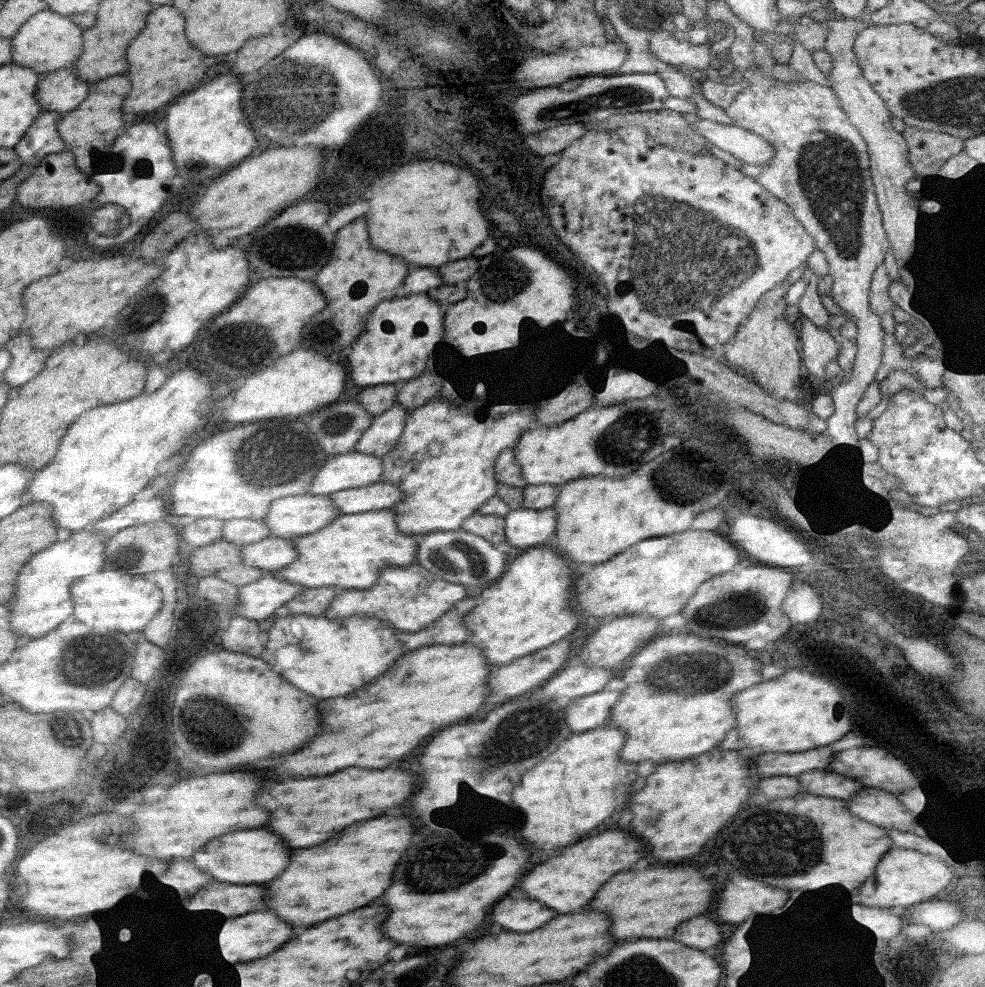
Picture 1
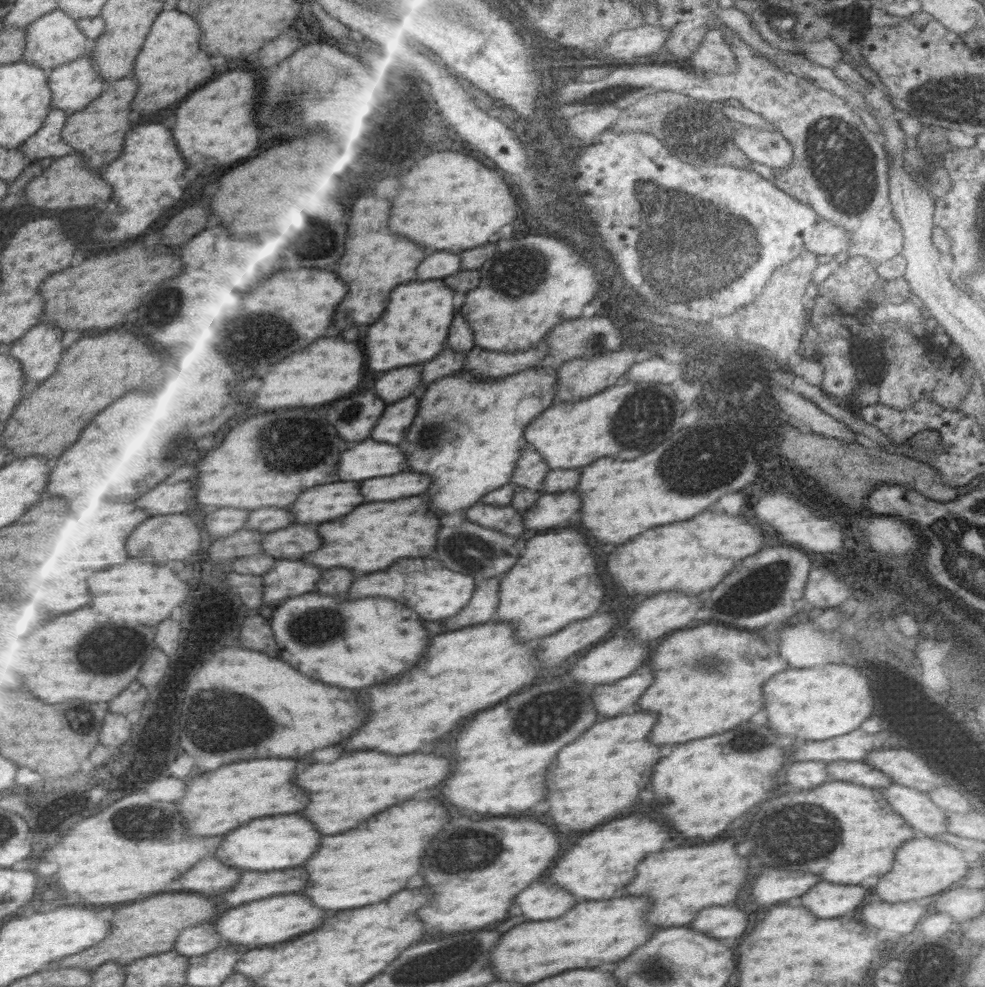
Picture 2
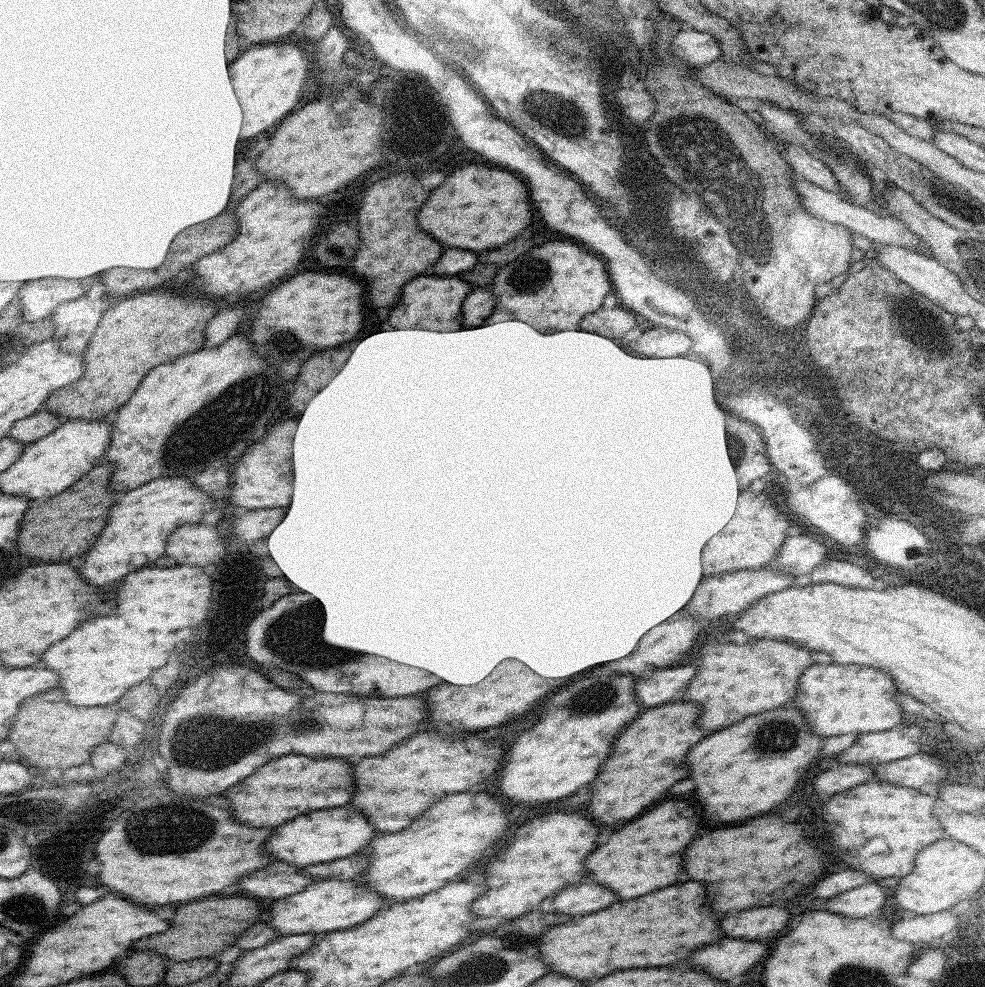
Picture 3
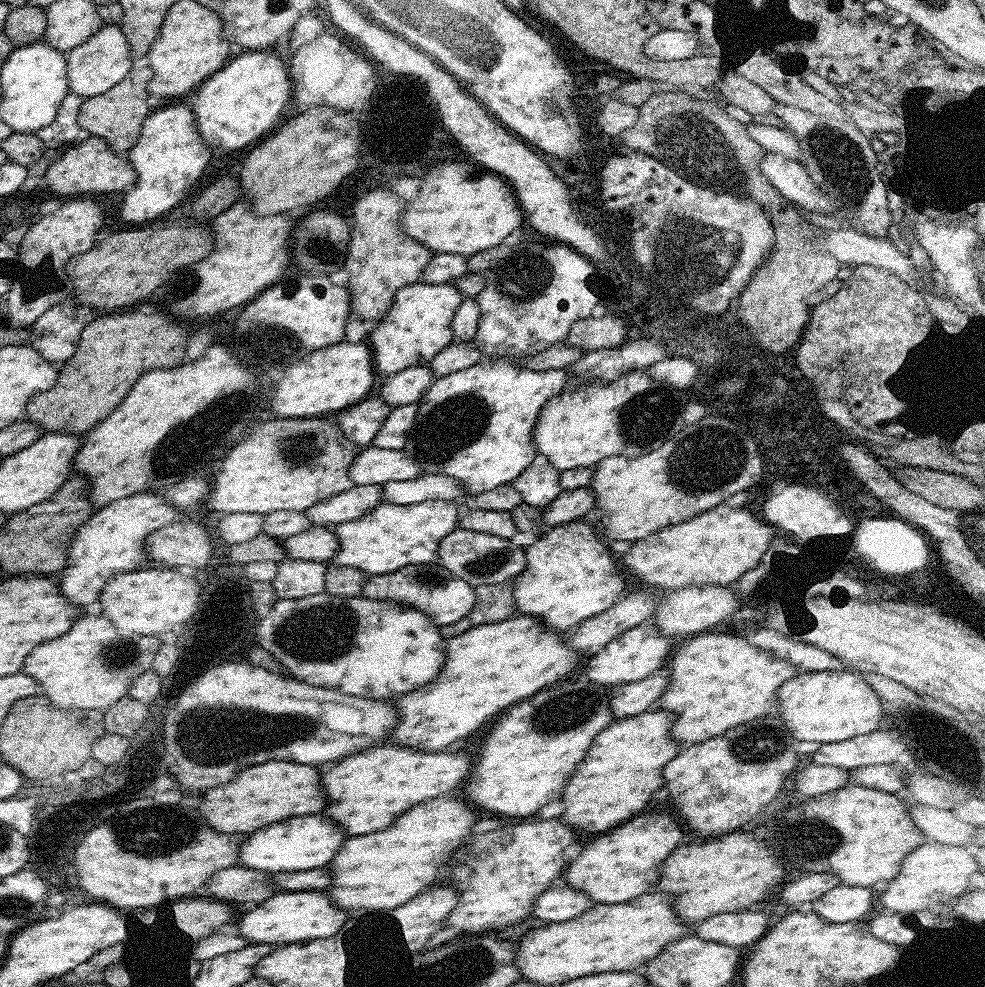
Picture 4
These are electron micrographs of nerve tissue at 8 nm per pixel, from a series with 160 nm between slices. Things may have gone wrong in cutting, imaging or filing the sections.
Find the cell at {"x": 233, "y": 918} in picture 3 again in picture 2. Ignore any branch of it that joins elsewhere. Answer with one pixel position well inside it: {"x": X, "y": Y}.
{"x": 142, "y": 929}

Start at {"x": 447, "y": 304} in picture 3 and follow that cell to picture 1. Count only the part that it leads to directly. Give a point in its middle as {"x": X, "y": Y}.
{"x": 401, "y": 333}

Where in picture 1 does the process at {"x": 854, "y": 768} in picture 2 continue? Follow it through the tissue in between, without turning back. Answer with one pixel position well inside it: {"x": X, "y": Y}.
{"x": 831, "y": 784}

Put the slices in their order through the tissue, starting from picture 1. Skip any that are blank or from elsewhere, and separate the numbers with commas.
1, 2, 4, 3

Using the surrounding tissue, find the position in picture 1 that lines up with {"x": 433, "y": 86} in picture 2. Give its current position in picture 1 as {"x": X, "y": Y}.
{"x": 428, "y": 94}

